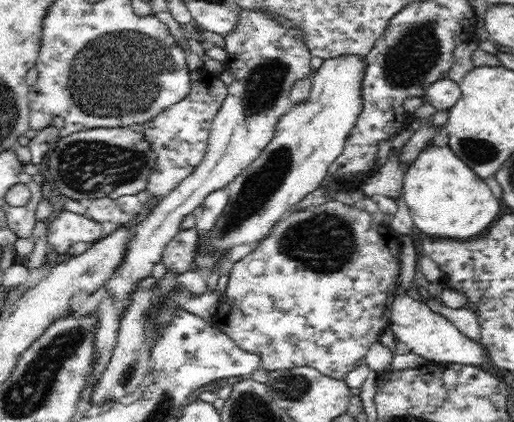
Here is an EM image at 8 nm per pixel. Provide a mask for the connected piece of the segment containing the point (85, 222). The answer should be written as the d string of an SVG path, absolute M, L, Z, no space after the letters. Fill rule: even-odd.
M63 210L47 223L47 239L49 245L57 253L67 253L71 245L76 242L93 242L101 239L107 226L83 214Z

